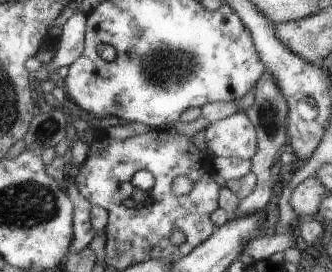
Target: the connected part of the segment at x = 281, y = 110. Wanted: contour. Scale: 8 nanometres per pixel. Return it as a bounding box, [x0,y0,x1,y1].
[232,70,288,219]

